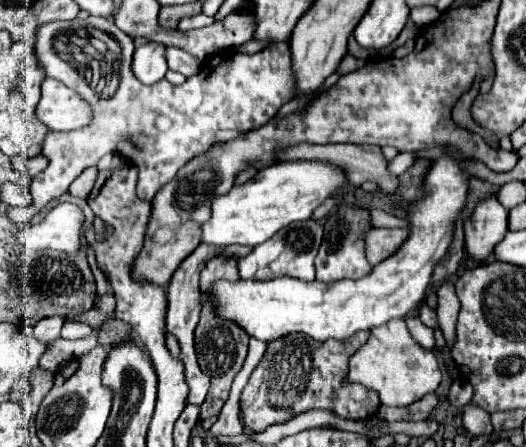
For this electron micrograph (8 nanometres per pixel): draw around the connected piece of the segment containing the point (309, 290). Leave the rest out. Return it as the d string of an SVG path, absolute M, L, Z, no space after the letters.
M444 145L444 153L432 159L424 177L424 195L406 215L408 237L394 255L372 267L370 275L362 279L342 279L334 283L300 281L292 277L278 277L272 281L218 281L214 297L208 299L218 315L236 321L244 331L260 341L272 341L288 333L306 333L316 341L346 339L360 329L370 329L388 323L394 317L406 317L426 299L426 289L432 281L436 265L448 255L454 225L468 201L470 173L464 169L466 161L474 157L464 155L454 145Z

